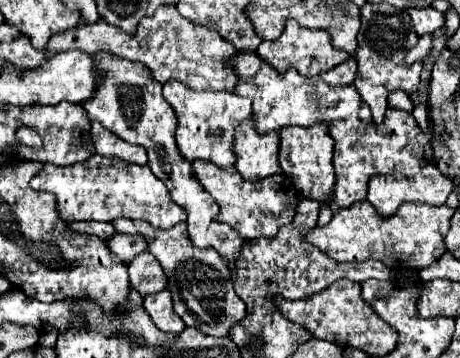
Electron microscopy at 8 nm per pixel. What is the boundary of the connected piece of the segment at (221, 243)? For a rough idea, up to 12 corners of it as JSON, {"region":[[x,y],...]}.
{"region":[[95,52],[99,82],[81,102],[187,210],[191,242],[229,260],[243,238],[191,176],[177,116],[135,60]]}

